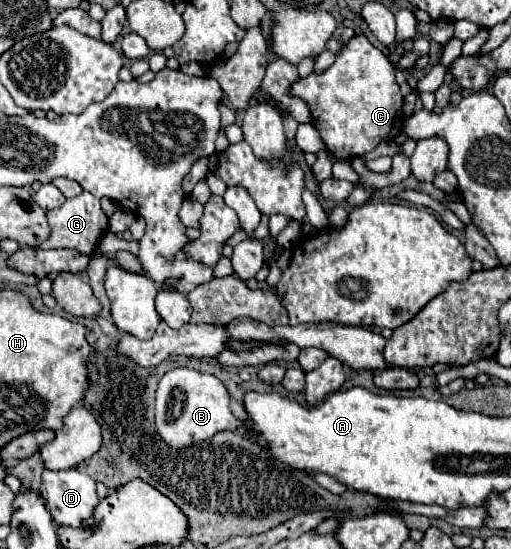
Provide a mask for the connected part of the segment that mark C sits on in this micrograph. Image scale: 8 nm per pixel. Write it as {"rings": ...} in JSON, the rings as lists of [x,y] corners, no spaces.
{"rings":[[[363,34],[353,36],[327,70],[295,80],[289,86],[289,94],[309,106],[313,126],[337,160],[363,156],[377,148],[379,142],[391,142],[403,132],[403,94],[395,80],[395,68]]]}

